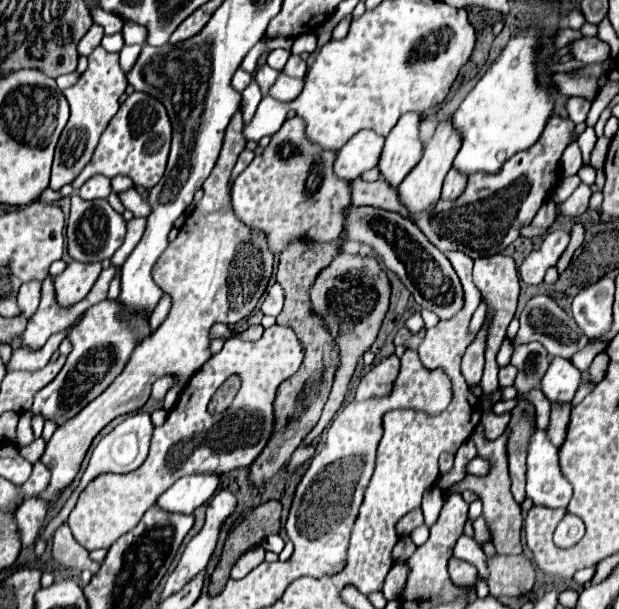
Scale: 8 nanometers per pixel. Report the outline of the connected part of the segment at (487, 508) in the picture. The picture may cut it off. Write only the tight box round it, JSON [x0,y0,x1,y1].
[442,424,522,554]

